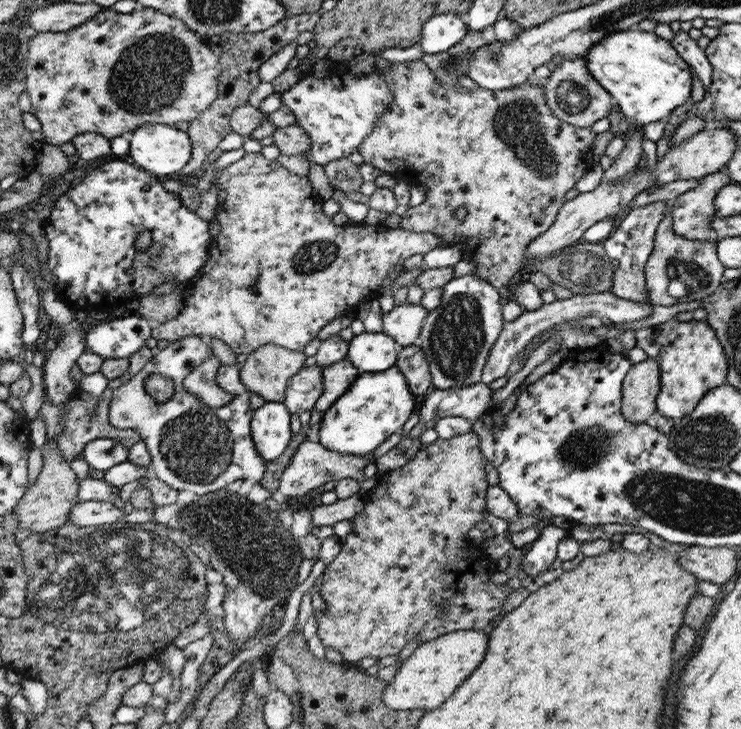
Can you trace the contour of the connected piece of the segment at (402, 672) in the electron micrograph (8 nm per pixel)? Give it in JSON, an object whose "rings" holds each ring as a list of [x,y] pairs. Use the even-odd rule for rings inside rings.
{"rings":[[[483,630],[449,632],[418,645],[416,650],[399,665],[396,678],[388,682],[386,690],[382,692],[384,704],[390,709],[405,712],[414,709],[428,711],[437,709],[482,664],[486,650],[488,650],[488,637]]]}

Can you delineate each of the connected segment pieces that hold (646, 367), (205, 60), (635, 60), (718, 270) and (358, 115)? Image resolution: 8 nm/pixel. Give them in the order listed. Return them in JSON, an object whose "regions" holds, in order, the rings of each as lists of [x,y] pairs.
{"regions":[[[[648,357],[633,364],[622,382],[621,414],[632,424],[642,425],[657,412],[660,364]]],[[[138,7],[125,14],[112,8],[104,8],[84,24],[69,31],[37,33],[32,36],[32,42],[28,46],[27,89],[32,112],[40,121],[41,132],[46,142],[59,146],[64,142],[70,142],[74,139],[74,136],[84,134],[84,132],[96,132],[111,139],[122,136],[124,133],[131,133],[138,127],[147,124],[175,125],[178,122],[189,123],[196,116],[202,114],[202,111],[208,110],[208,107],[212,106],[216,98],[219,98],[219,78],[221,74],[222,66],[219,64],[219,58],[203,43],[200,36],[196,35],[192,29],[188,29],[183,20],[148,7]]],[[[628,28],[626,30],[610,30],[598,44],[584,55],[588,60],[588,71],[594,75],[594,79],[610,93],[614,103],[618,104],[626,118],[640,125],[658,122],[662,118],[668,118],[673,110],[682,106],[690,94],[692,94],[692,71],[689,65],[677,54],[671,46],[671,41],[665,41],[652,31],[642,31],[640,28]]],[[[664,215],[656,229],[653,252],[644,264],[646,293],[652,304],[672,306],[680,302],[703,299],[718,288],[724,270],[714,242],[686,240],[682,236],[676,236],[672,216]]],[[[338,67],[322,80],[314,78],[312,72],[303,75],[294,86],[280,92],[280,99],[295,114],[296,123],[310,135],[312,146],[303,154],[307,166],[317,163],[324,167],[359,150],[364,137],[374,130],[378,117],[390,110],[394,96],[382,72],[354,76],[350,70]]]]}

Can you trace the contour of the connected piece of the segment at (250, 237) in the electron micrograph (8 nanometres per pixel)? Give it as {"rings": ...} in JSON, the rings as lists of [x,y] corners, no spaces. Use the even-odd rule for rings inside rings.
{"rings":[[[246,153],[240,160],[225,167],[218,176],[217,182],[221,189],[226,192],[225,202],[217,206],[215,212],[220,226],[219,233],[215,236],[211,245],[210,258],[204,264],[198,275],[190,281],[190,286],[184,296],[185,305],[183,309],[164,324],[153,325],[151,336],[158,340],[176,342],[186,336],[196,336],[203,339],[216,338],[222,340],[234,350],[236,354],[252,354],[256,348],[264,344],[276,344],[276,346],[287,348],[291,351],[302,351],[306,345],[317,339],[318,332],[338,316],[344,314],[346,308],[357,306],[362,302],[377,295],[382,290],[384,279],[388,276],[390,268],[395,265],[403,265],[407,258],[415,254],[426,254],[440,246],[440,238],[432,232],[410,232],[400,228],[390,229],[385,224],[370,225],[362,223],[353,225],[351,223],[336,225],[332,218],[326,216],[322,211],[324,198],[321,198],[312,187],[308,174],[297,175],[290,172],[279,160],[265,158],[262,153]]]}

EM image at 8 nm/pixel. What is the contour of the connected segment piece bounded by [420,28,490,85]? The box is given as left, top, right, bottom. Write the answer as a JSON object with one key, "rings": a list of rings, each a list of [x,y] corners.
{"rings":[[[468,28],[468,34],[453,48],[444,53],[424,54],[420,60],[432,70],[438,81],[446,85],[458,85],[460,75],[468,75],[471,53],[484,48],[488,43],[482,32]]]}

